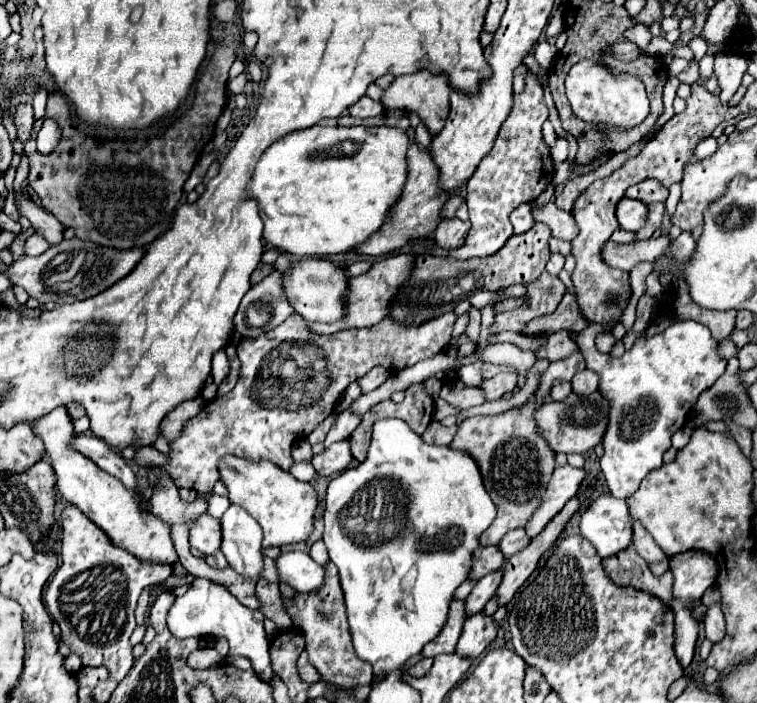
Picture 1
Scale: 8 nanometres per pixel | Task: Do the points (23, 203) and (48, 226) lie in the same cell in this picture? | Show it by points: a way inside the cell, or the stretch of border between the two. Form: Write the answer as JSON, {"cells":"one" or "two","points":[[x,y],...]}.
{"cells":"one","points":[[37,217]]}

